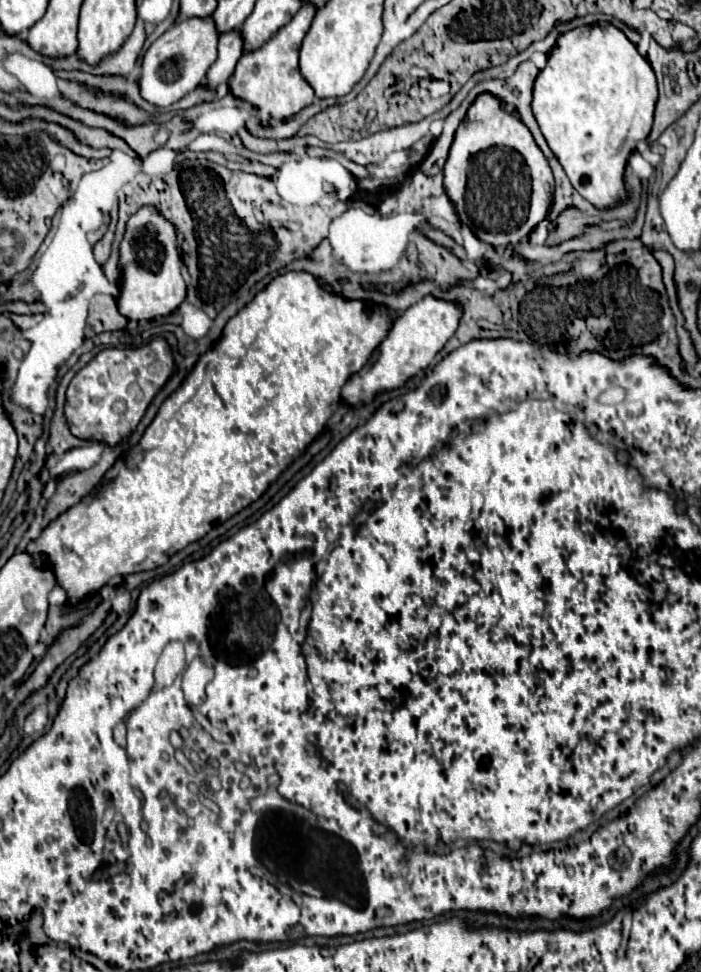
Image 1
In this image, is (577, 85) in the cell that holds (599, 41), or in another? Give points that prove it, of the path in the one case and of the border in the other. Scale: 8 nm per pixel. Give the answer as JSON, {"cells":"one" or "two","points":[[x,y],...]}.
{"cells":"one","points":[[597,68]]}

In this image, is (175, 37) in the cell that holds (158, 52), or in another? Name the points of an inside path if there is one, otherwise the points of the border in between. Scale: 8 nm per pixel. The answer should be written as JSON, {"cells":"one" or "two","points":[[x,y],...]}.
{"cells":"one","points":[[172,45]]}

